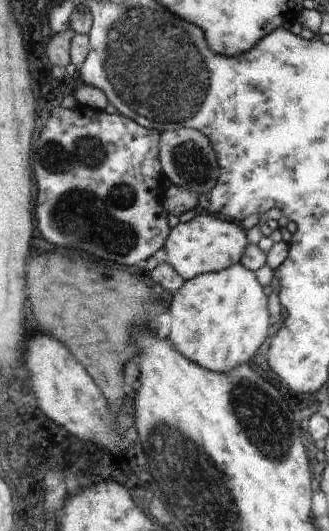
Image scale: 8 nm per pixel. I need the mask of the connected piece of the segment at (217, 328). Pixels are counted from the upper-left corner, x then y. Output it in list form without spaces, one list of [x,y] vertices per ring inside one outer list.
[[[240,262],[219,272],[197,275],[173,295],[168,339],[178,352],[206,369],[223,372],[248,363],[268,336],[268,298],[254,271]]]

